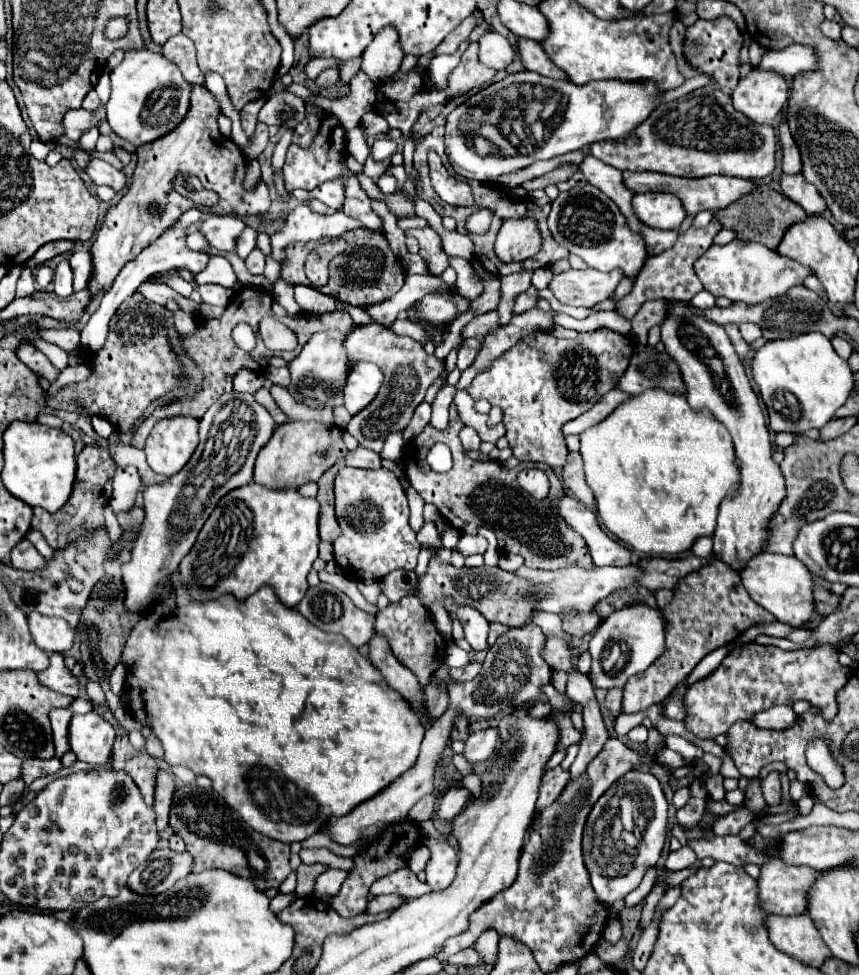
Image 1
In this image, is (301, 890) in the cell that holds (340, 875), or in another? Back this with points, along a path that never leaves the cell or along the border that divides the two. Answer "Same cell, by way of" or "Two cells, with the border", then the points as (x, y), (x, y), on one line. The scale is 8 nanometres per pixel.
Two cells, with the border (314, 895), (315, 883), (317, 878), (320, 877), (326, 870), (329, 869)

